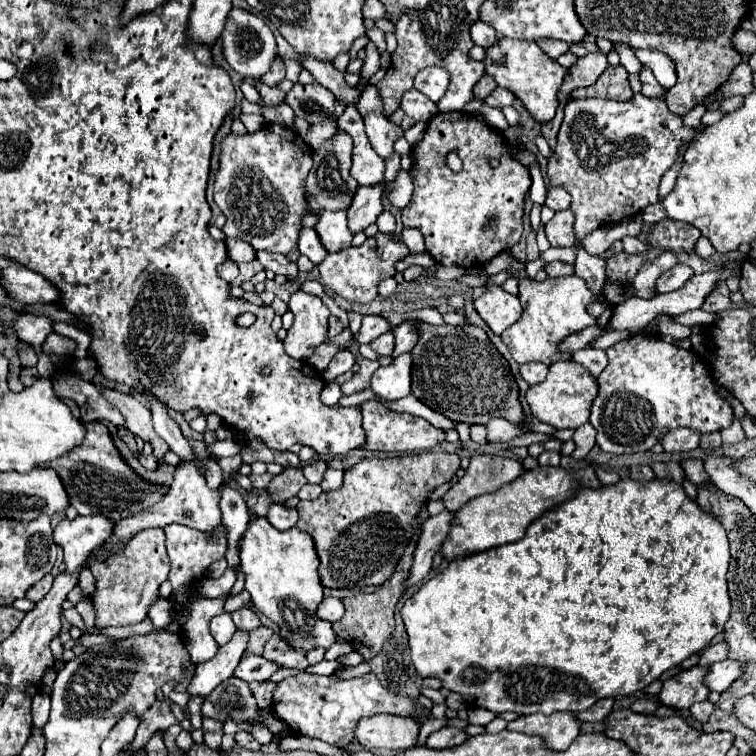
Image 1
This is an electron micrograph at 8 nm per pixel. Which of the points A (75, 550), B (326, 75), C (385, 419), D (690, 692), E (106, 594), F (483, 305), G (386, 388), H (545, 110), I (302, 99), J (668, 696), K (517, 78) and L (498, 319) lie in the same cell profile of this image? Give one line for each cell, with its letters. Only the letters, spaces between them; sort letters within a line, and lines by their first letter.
A
B
C
D J
E
F L
G
H K
I

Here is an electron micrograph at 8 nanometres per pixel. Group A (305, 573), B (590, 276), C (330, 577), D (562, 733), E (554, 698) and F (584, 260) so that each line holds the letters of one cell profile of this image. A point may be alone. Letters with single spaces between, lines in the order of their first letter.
A
B F
C
D
E

